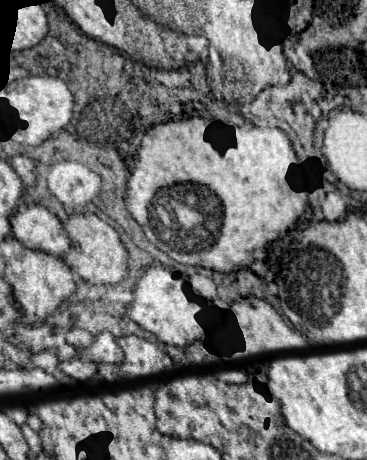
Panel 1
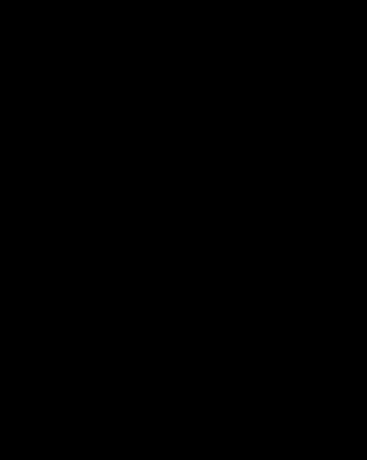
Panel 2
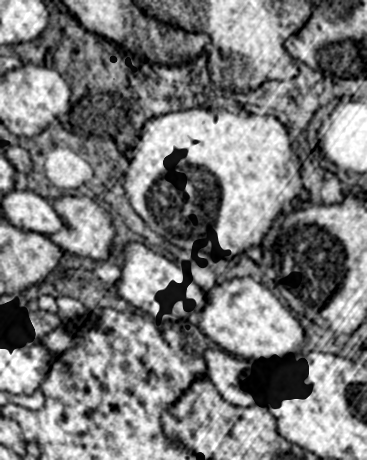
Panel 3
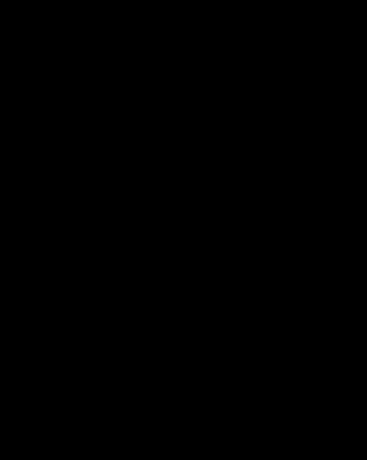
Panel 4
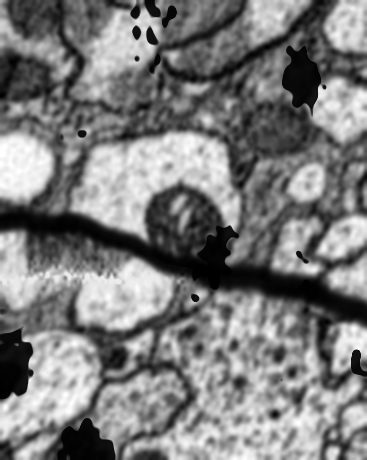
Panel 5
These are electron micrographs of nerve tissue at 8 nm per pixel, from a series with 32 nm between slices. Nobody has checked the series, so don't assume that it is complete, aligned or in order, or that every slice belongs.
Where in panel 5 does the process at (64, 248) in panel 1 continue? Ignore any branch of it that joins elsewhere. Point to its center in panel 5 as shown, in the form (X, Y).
(340, 241)

